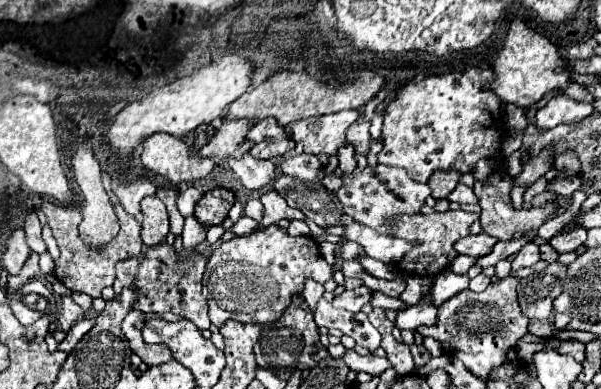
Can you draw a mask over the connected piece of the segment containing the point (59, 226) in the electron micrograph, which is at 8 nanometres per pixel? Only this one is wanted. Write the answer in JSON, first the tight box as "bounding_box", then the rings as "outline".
{"bounding_box":[41,201,143,298],"outline":[[[45,201],[41,205],[41,209],[47,215],[47,223],[49,223],[49,227],[53,231],[53,237],[57,239],[57,245],[61,249],[61,257],[55,261],[55,275],[71,291],[79,291],[79,293],[85,293],[92,298],[100,297],[101,291],[105,287],[111,287],[115,281],[115,265],[119,261],[139,257],[141,251],[143,251],[143,243],[141,243],[141,235],[139,235],[139,231],[141,231],[139,223],[131,215],[127,215],[119,205],[117,205],[117,215],[119,215],[121,231],[103,249],[87,249],[87,245],[83,245],[83,241],[79,241],[79,233],[77,233],[79,211],[77,209],[59,207],[51,201]]]}

